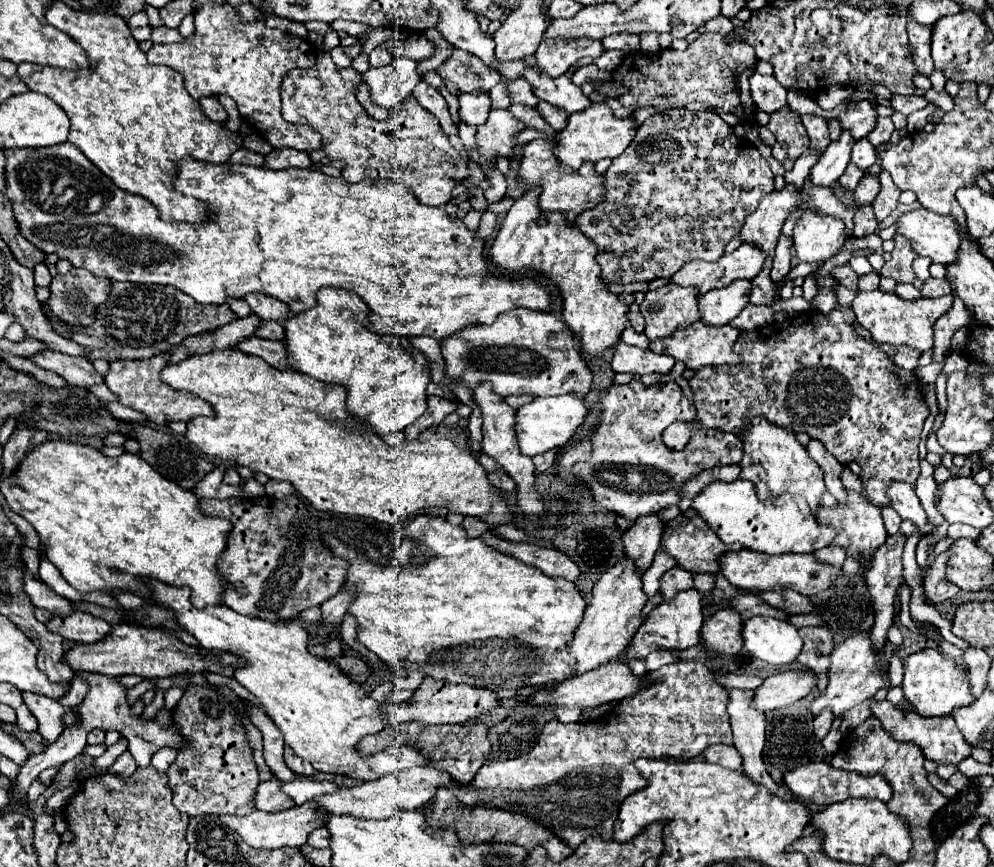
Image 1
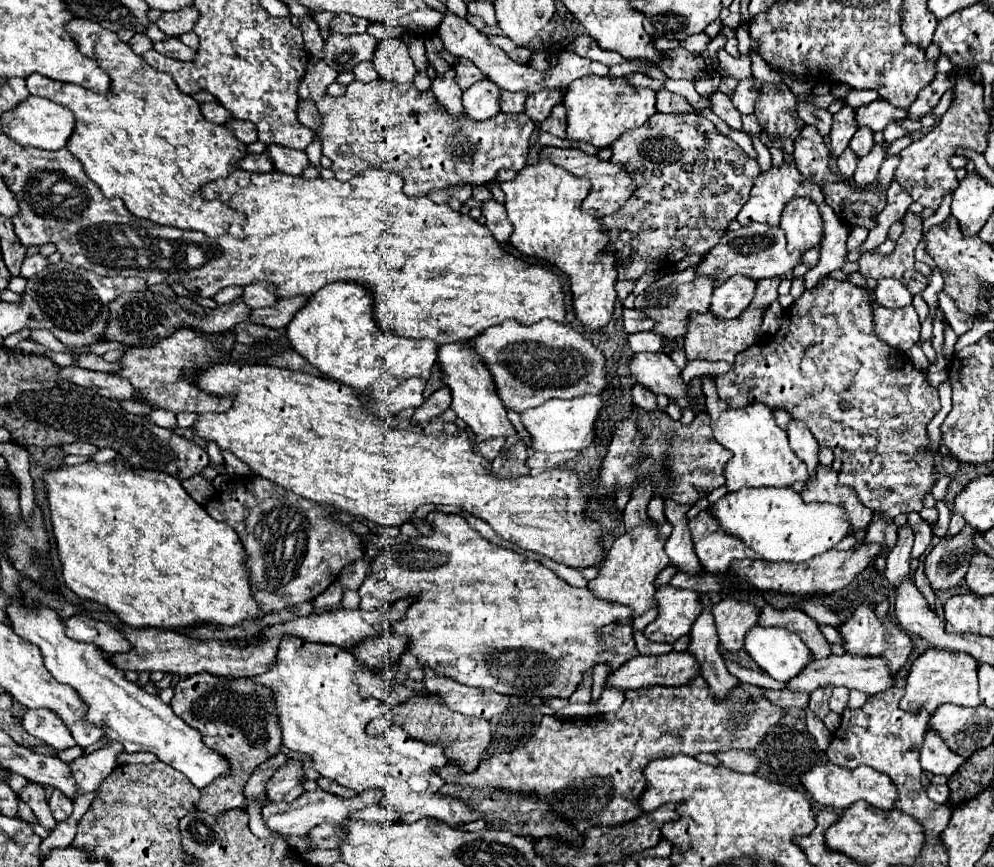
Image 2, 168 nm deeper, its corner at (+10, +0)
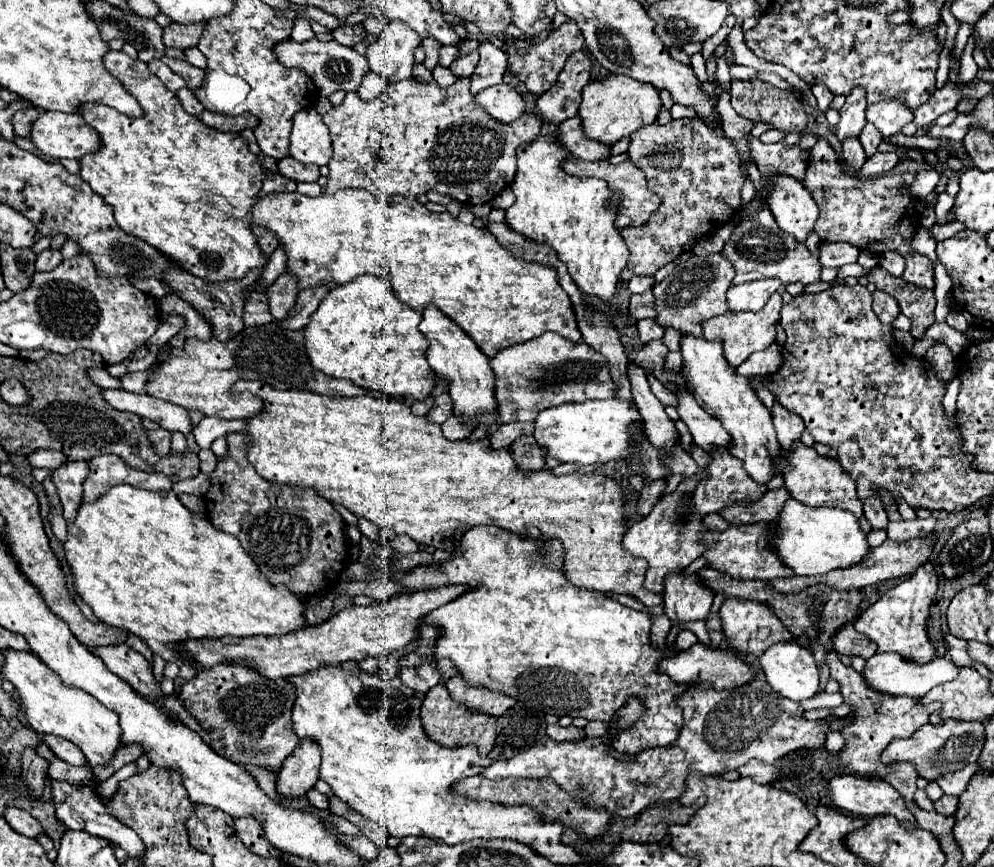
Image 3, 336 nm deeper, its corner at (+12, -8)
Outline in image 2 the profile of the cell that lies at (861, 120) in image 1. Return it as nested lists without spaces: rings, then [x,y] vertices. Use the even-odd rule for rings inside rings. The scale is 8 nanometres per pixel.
[[[874,100],[870,104],[864,104],[856,108],[856,124],[858,128],[866,126],[872,128],[872,132],[884,130],[884,126],[896,118],[906,118],[906,110],[894,108],[886,100]]]

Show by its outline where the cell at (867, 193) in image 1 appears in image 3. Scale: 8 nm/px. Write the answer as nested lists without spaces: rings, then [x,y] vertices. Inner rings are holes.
[[[876,152],[872,158],[866,160],[866,164],[862,166],[862,176],[870,178],[870,176],[878,176],[878,174],[886,174],[888,170],[892,170],[900,160],[898,152]]]

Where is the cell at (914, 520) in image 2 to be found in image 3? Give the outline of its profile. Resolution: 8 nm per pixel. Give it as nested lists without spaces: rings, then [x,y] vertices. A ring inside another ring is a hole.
[[[924,564],[920,566],[912,578],[906,582],[890,588],[876,604],[872,604],[860,618],[854,622],[854,628],[866,634],[872,642],[878,644],[878,652],[898,652],[910,660],[920,664],[928,664],[936,658],[936,648],[928,638],[928,620],[930,620],[930,606],[936,600],[938,590],[938,574],[934,566]]]

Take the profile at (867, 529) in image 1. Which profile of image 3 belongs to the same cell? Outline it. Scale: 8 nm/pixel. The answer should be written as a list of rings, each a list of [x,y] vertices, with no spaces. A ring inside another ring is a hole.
[[[800,440],[796,444],[792,444],[790,450],[784,450],[782,456],[788,462],[788,466],[782,470],[784,486],[794,500],[798,500],[806,506],[812,506],[812,508],[816,508],[816,506],[838,506],[838,508],[850,510],[856,518],[862,516],[862,502],[856,494],[856,484],[848,476],[848,472],[844,472],[844,468],[840,466],[840,462],[836,458],[820,456],[814,448],[804,446]]]

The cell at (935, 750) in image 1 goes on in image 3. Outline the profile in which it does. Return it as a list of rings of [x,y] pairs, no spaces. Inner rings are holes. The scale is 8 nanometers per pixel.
[[[972,764],[972,766],[964,768],[964,770],[960,770],[960,772],[942,776],[940,780],[936,780],[936,784],[944,790],[944,794],[948,794],[948,796],[960,796],[966,790],[966,786],[968,786],[968,782],[970,782],[970,778],[974,776],[976,770],[978,770],[978,766]]]

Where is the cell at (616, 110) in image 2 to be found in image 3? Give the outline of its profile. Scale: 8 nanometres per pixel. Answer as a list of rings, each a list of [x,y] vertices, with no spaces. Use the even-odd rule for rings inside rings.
[[[608,74],[602,80],[594,80],[584,88],[578,116],[582,118],[582,126],[588,138],[612,146],[620,138],[636,132],[638,128],[654,124],[660,108],[660,94],[656,92],[656,88],[652,88],[652,84],[644,84],[620,74]]]

